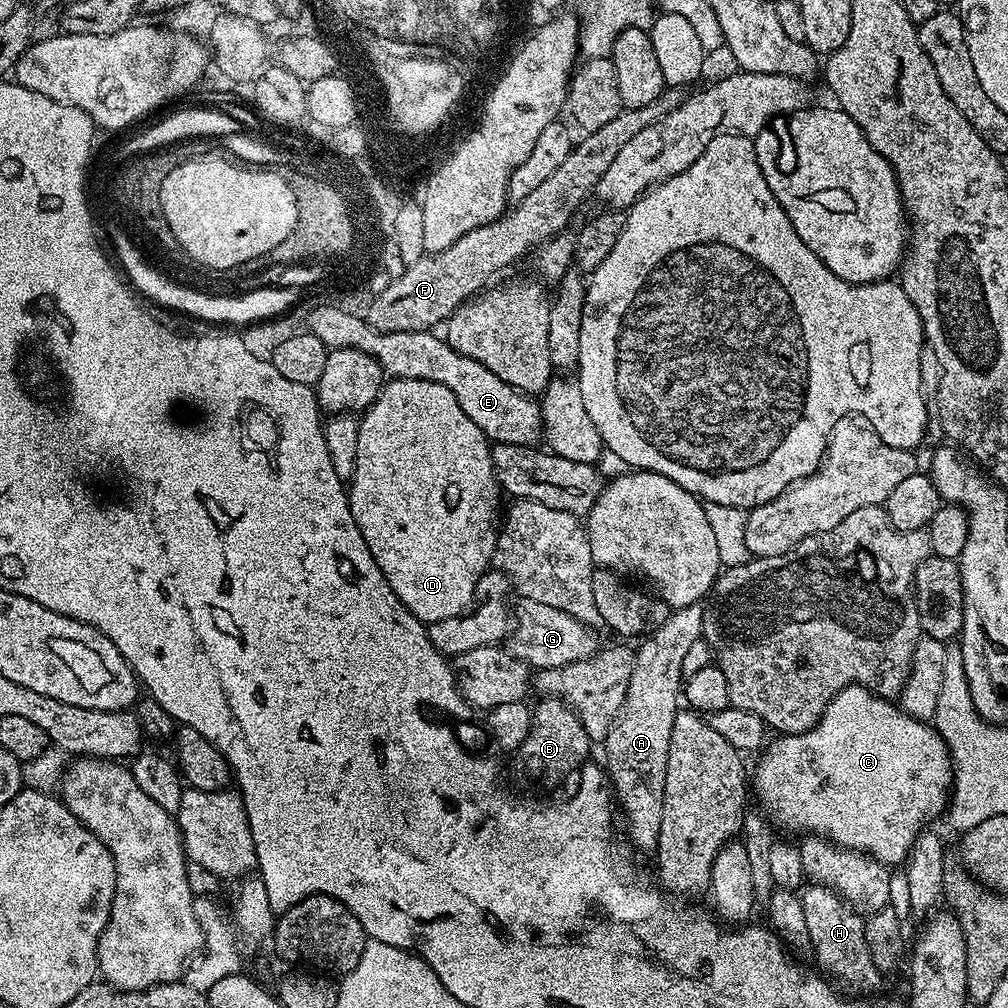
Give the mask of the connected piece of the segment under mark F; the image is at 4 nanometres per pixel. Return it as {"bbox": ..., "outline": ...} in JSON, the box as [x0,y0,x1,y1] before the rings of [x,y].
{"bbox":[364,87,685,333],"outline":[[[665,87],[664,92],[649,105],[621,109],[613,121],[583,135],[561,166],[520,204],[505,211],[494,223],[470,230],[469,234],[458,238],[446,250],[426,254],[418,262],[407,265],[402,275],[389,281],[387,287],[381,293],[379,291],[370,305],[365,307],[364,317],[368,325],[378,333],[408,333],[431,331],[439,323],[441,325],[447,321],[461,304],[475,297],[494,274],[512,265],[526,251],[533,251],[563,233],[574,211],[588,194],[593,193],[600,177],[614,162],[622,146],[626,146],[638,131],[676,110],[685,97],[683,89]]]}

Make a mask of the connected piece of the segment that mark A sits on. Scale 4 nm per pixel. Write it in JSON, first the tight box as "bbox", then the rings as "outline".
{"bbox":[602,603,705,853],"outline":[[[703,603],[669,611],[666,622],[639,641],[624,708],[610,734],[602,741],[602,764],[608,773],[615,803],[624,807],[628,836],[634,847],[648,853],[655,849],[658,830],[662,826],[666,758],[670,754],[670,730],[674,728],[674,718],[682,700],[686,650],[703,637],[705,611]]]}

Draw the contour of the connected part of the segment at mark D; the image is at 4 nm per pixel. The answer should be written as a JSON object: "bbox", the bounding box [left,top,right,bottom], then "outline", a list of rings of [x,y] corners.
{"bbox":[322,378,502,626],"outline":[[[392,378],[385,383],[376,401],[359,419],[351,412],[338,412],[329,415],[323,421],[322,427],[330,462],[335,472],[338,473],[338,478],[345,482],[350,481],[347,493],[350,510],[354,514],[354,522],[358,522],[358,530],[362,530],[362,538],[366,538],[366,546],[370,546],[370,554],[374,562],[378,562],[378,570],[382,570],[386,582],[390,582],[390,590],[398,594],[402,606],[406,606],[406,610],[410,610],[410,614],[417,616],[426,626],[434,622],[442,622],[442,618],[454,618],[467,612],[477,599],[476,587],[479,586],[480,579],[483,578],[485,572],[489,571],[492,563],[498,533],[496,511],[500,508],[502,489],[492,465],[492,444],[488,437],[482,434],[482,430],[478,430],[478,426],[474,426],[474,422],[466,418],[466,410],[458,406],[458,398],[454,398],[454,394],[450,394],[450,390],[446,390],[446,386],[438,382]]]}

